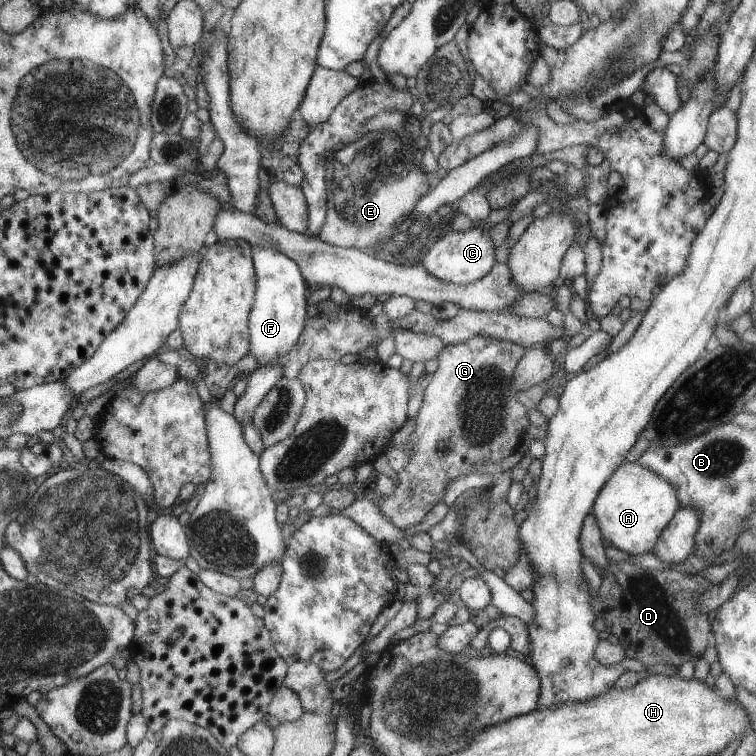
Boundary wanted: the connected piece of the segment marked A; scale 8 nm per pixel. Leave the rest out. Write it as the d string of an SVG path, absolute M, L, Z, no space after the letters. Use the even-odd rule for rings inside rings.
M621 463L599 489L590 511L593 512L593 518L597 522L601 538L604 538L609 544L611 554L632 558L632 556L653 551L653 546L655 546L659 534L667 526L669 519L672 518L679 507L676 490L673 490L673 486L667 480L663 480L657 474L649 472L647 468L643 468L639 464Z

